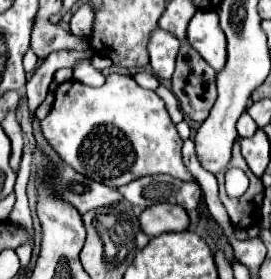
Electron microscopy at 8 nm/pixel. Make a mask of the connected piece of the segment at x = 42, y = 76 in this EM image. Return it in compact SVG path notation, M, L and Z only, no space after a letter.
M93 50L84 51L57 51L51 53L33 73L33 77L27 81L27 103L29 103L29 113L31 119L35 119L35 109L45 101L49 83L53 81L53 75L57 69L67 67L67 65L75 65L81 59L89 59L93 57Z

